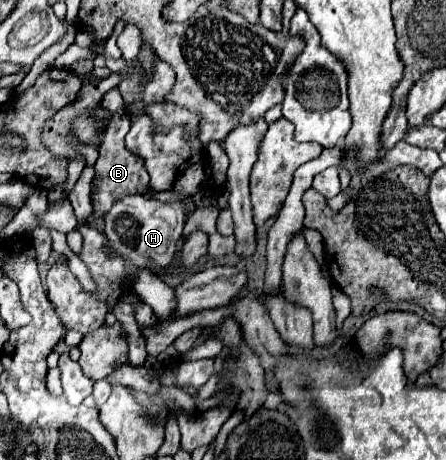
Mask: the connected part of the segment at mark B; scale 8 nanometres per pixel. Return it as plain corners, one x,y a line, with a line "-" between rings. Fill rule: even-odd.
121,109
115,113
109,131
105,133
107,141
103,141
101,149
99,149
99,159
95,163
95,179
93,185
97,187
97,191
91,193
91,207
93,207
93,215
95,217
103,217
115,199
121,199
123,195
129,193
145,193
149,187
149,175
145,171
145,161
139,155
133,155
125,149
125,135
129,131
129,117
127,113

